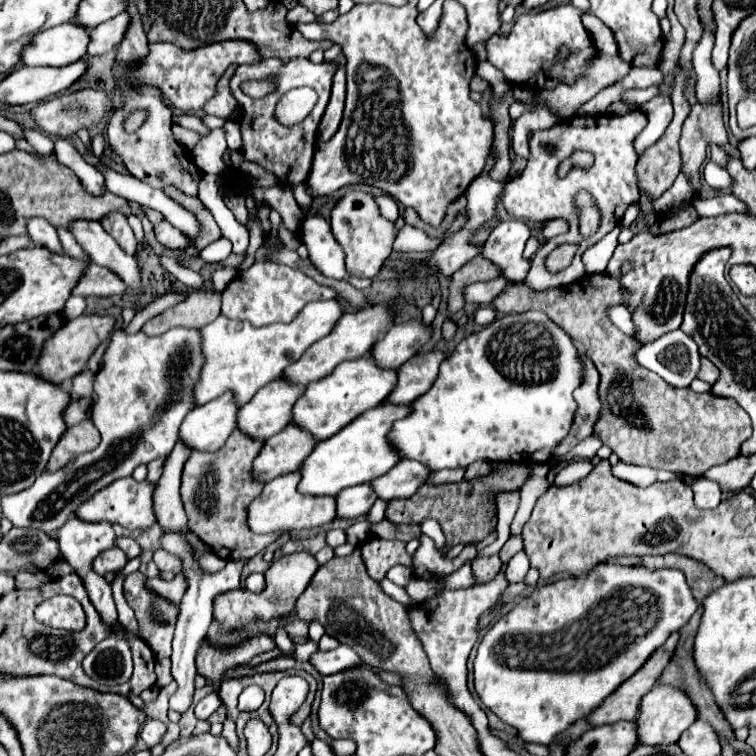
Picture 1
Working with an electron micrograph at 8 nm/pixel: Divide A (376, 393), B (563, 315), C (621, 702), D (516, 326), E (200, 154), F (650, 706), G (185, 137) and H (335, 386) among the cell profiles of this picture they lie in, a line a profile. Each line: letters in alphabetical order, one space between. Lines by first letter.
A H
B
C
D
E
F
G

